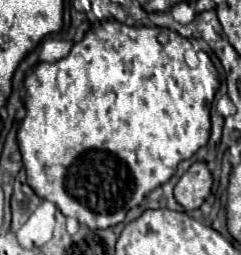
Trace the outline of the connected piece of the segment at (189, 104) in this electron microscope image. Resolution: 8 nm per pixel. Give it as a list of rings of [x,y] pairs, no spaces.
[[[109,19],[109,21],[99,23],[97,29],[91,27],[85,33],[85,37],[71,47],[67,57],[63,57],[55,63],[39,63],[33,69],[33,73],[29,77],[25,77],[25,89],[27,89],[25,111],[27,113],[25,113],[25,119],[21,121],[19,131],[17,131],[17,141],[19,141],[21,155],[23,155],[23,165],[25,165],[25,171],[27,171],[29,187],[41,199],[55,203],[65,217],[73,217],[79,223],[87,225],[89,229],[109,229],[109,227],[115,227],[117,223],[121,223],[129,209],[137,207],[155,187],[167,183],[173,177],[177,165],[183,159],[189,159],[195,151],[199,151],[209,140],[209,129],[211,129],[209,113],[219,87],[218,72],[205,51],[197,53],[199,65],[189,67],[185,63],[185,51],[191,49],[191,47],[193,45],[191,45],[189,39],[181,37],[179,33],[175,33],[171,29],[165,29],[165,27],[131,27],[131,25],[119,23],[115,19]]]

